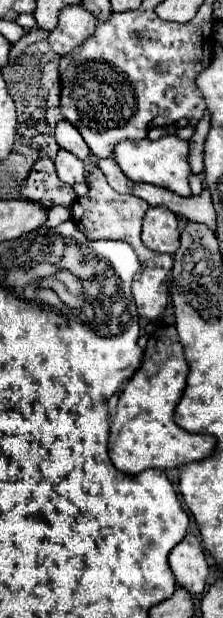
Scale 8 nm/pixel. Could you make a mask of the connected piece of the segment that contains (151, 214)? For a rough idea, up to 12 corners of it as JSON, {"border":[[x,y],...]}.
{"border":[[148,208],[142,242],[156,252],[178,250],[178,218]]}

